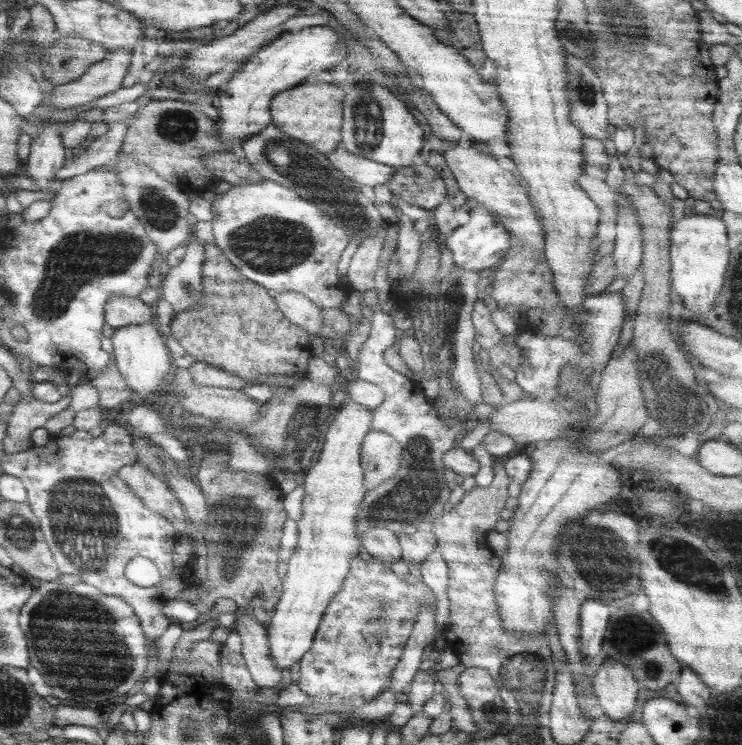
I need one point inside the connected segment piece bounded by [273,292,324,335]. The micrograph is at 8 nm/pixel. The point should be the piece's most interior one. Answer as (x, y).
(298, 309)

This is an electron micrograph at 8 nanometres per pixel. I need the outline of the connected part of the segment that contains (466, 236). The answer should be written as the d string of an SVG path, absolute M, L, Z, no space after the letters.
M475 203L468 206L470 213L469 221L464 226L458 226L452 235L446 240L446 249L452 253L454 264L464 271L479 273L486 268L493 268L502 261L513 242L510 231L502 227L502 223L496 223L490 211Z

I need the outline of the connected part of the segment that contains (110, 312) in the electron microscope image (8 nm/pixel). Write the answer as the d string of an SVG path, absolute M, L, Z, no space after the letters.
M114 296L104 305L105 323L114 329L154 319L154 307L138 297Z

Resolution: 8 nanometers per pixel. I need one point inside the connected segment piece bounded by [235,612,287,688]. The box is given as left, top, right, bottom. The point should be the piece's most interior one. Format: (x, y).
(254, 640)

